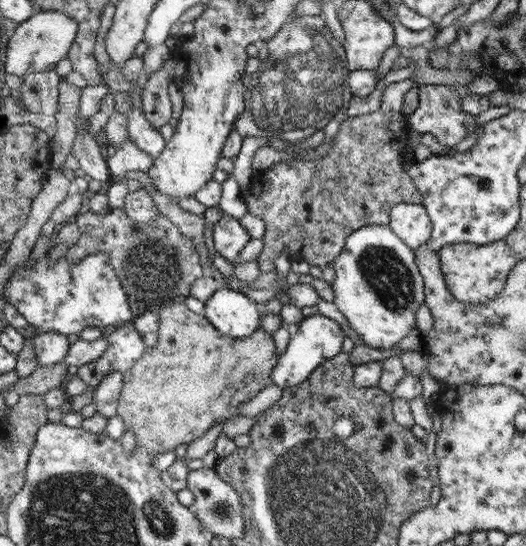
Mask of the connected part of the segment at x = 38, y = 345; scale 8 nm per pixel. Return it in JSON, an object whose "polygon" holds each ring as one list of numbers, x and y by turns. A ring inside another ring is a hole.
{"polygon":[[53,331,39,334,35,338,35,349,41,366,64,363,71,345,68,336]]}

